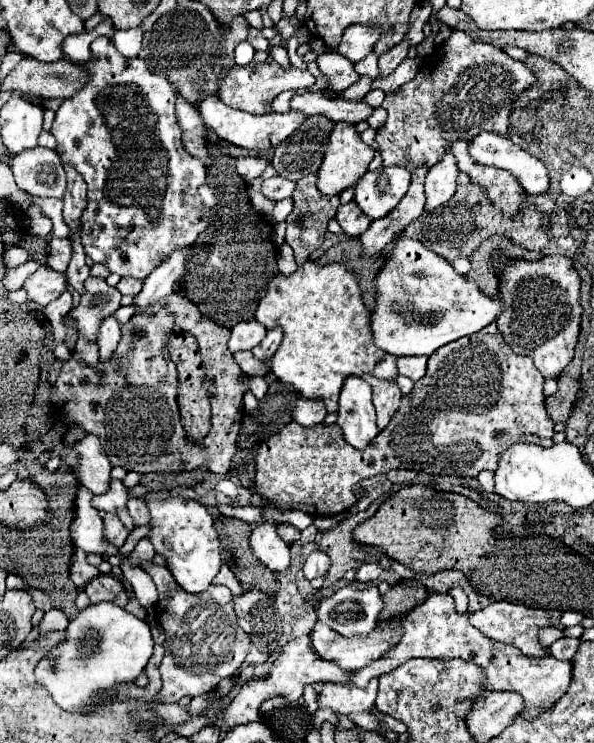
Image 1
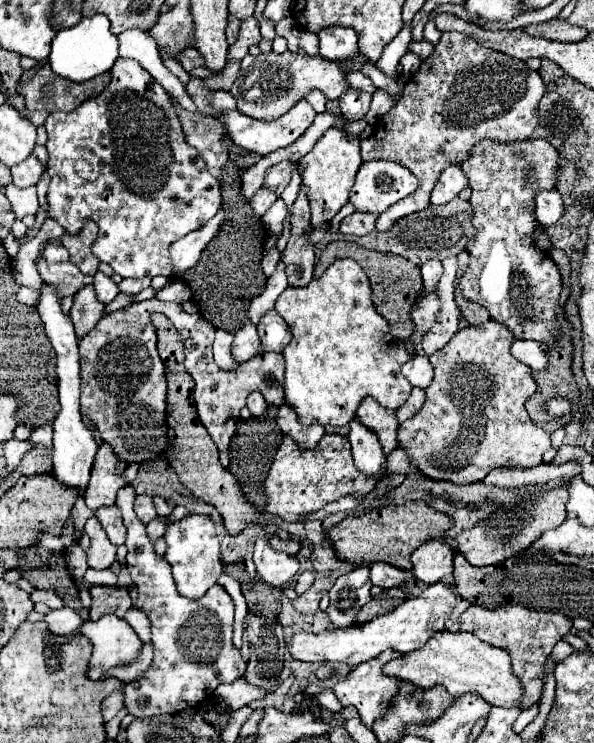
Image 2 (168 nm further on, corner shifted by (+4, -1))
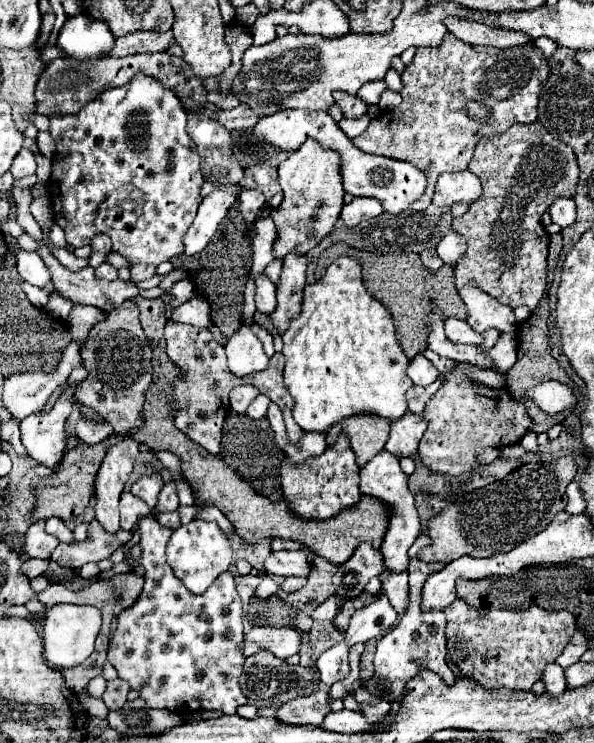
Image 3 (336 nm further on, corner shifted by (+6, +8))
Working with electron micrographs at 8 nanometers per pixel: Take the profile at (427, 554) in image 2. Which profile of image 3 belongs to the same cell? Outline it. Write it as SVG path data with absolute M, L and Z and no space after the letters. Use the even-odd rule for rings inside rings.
M419 535L415 539L415 543L409 549L409 607L407 613L403 615L403 619L379 641L377 651L375 651L375 675L369 681L363 681L363 687L369 689L373 695L381 695L377 691L377 679L385 679L385 687L387 687L387 699L395 699L399 701L403 695L407 695L407 681L417 677L421 671L429 669L435 671L447 685L455 683L455 673L449 669L449 665L445 663L445 615L443 611L421 611L421 589L423 583L427 581L427 577L435 571L441 571L443 565L441 563L423 563L417 559L417 551L425 545L429 545L431 539L427 535Z

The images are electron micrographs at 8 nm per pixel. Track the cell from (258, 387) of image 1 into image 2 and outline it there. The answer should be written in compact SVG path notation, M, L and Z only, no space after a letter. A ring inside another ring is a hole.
M253 392L249 398L247 398L247 408L251 410L253 416L263 416L265 408L267 408L267 402L263 398L261 392Z

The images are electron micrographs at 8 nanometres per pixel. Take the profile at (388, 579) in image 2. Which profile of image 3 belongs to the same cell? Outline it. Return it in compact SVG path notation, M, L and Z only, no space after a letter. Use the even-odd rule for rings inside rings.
M399 573L399 575L389 575L383 581L385 593L391 601L391 605L395 607L395 611L399 615L405 613L407 603L409 603L409 585L407 585L407 573Z

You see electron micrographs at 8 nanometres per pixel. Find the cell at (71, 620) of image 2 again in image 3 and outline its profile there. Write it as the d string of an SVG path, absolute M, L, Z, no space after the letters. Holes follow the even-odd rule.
M55 605L51 609L45 607L45 625L43 625L45 659L53 667L73 667L83 663L93 653L93 643L99 629L101 629L101 613L97 607L81 607L81 605Z

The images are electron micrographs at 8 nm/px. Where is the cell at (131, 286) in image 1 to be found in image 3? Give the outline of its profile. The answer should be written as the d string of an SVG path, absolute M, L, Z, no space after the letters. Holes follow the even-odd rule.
M133 265L133 267L131 267L131 281L133 281L133 283L151 279L153 275L155 275L155 267L153 267L153 265Z

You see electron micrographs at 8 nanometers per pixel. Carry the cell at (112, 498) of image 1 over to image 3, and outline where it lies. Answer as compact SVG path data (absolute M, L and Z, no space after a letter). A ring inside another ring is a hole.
M143 517L137 525L143 547L141 565L145 567L145 587L135 607L129 607L119 615L107 661L117 669L119 679L127 681L131 689L139 691L139 697L143 697L149 707L179 711L183 705L199 703L201 709L235 715L237 707L247 703L247 697L239 687L239 675L243 673L245 663L245 657L239 655L239 639L243 639L243 619L241 599L235 591L233 575L227 571L219 575L217 583L213 583L203 595L193 595L167 565L165 547L173 531L161 527L153 517Z

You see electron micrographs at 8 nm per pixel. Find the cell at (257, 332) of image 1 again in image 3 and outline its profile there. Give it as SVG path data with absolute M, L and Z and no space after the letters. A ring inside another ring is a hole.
M241 325L239 331L235 331L235 335L225 345L225 355L229 371L239 377L263 371L269 363L261 341L249 329L249 325Z

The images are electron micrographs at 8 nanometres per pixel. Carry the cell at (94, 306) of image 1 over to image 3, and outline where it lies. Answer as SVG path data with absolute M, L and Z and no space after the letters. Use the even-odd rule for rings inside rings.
M103 263L101 267L95 269L95 277L97 279L107 279L107 281L115 281L117 279L117 269L111 267L109 263Z

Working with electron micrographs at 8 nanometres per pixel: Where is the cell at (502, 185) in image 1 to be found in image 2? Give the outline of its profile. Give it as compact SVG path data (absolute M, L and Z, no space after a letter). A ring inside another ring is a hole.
M481 140L469 152L469 158L461 162L461 170L469 178L471 186L471 204L473 204L473 226L477 230L475 238L467 244L471 254L469 268L461 278L461 290L471 302L483 304L491 318L505 324L515 338L519 340L535 340L541 342L541 348L549 350L559 344L559 322L557 322L557 308L559 308L559 294L561 294L561 272L553 258L547 252L537 250L531 244L531 234L537 226L535 220L535 204L533 196L541 190L555 188L555 168L557 168L557 150L547 140L523 140L523 142L509 142L497 144L495 140Z

